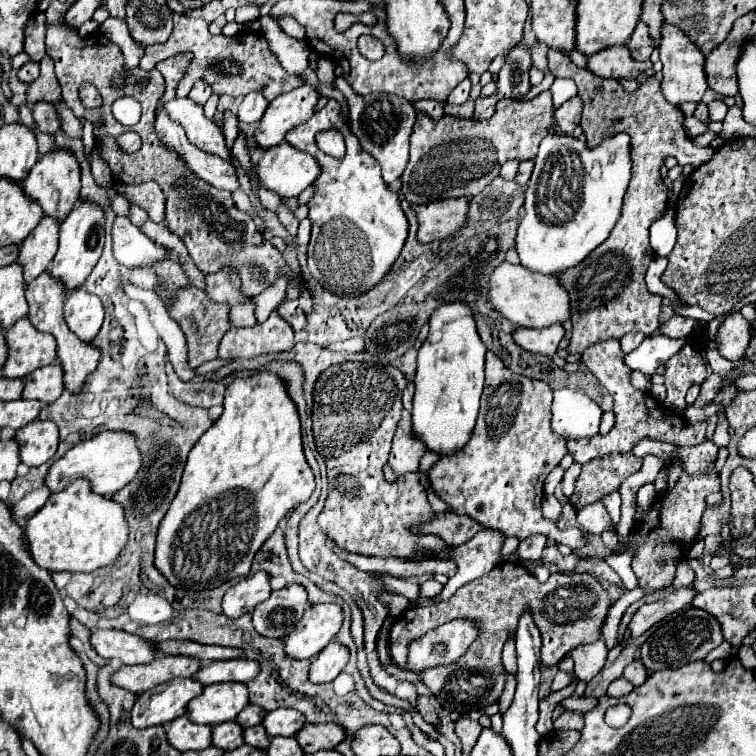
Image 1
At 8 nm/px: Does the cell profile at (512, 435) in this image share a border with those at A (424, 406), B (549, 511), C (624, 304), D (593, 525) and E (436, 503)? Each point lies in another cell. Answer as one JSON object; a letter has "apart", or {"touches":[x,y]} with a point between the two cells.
{"A":{"touches":[477,412]},"B":{"touches":[542,513]},"C":"apart","D":{"touches":[579,527]},"E":{"touches":[441,497]}}

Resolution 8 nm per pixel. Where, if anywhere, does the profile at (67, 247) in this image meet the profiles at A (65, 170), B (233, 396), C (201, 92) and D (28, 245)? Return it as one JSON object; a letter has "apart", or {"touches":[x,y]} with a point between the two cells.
{"A":{"touches":[70,211]},"B":"apart","C":"apart","D":{"touches":[57,246]}}

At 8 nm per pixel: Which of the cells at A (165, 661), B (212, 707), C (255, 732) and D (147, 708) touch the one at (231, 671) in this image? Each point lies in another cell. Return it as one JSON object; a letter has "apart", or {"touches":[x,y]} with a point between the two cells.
{"A":{"touches":[198,670]},"B":{"touches":[226,681]},"C":"apart","D":{"touches":[199,681]}}

